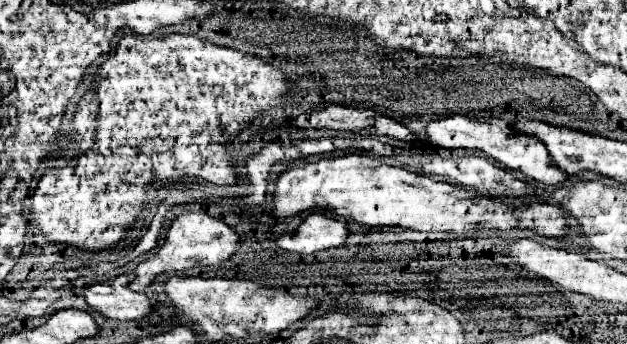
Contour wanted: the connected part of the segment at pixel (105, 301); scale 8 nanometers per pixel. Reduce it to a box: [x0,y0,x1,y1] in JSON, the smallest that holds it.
[84,282,150,320]

